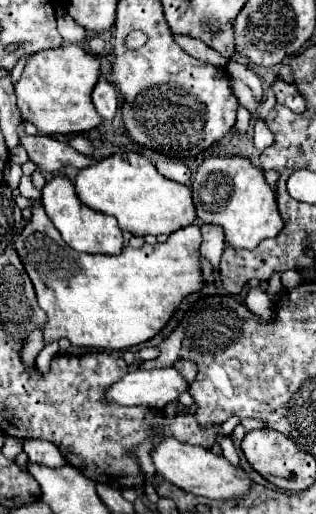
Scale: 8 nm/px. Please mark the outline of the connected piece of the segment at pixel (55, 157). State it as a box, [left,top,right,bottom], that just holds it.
[21,134,93,172]

